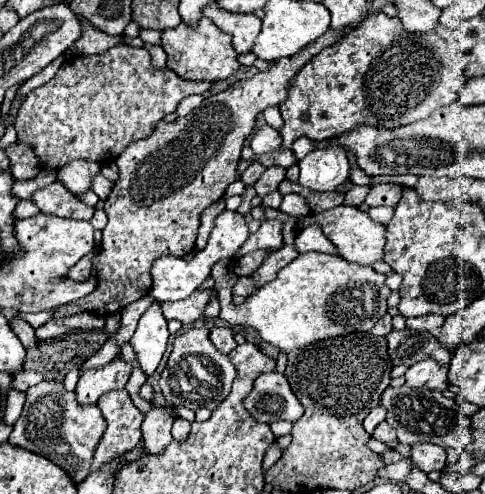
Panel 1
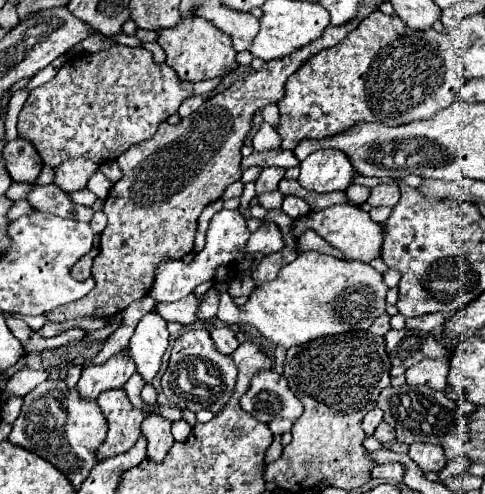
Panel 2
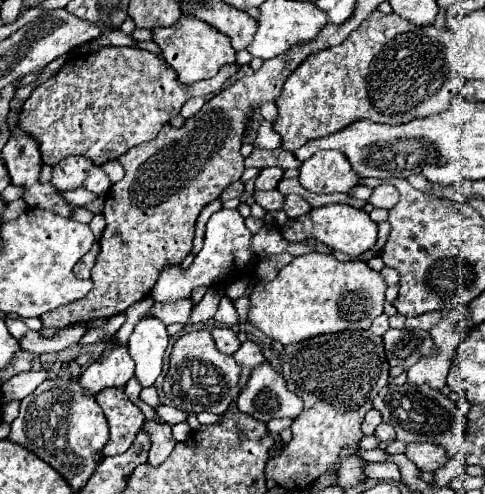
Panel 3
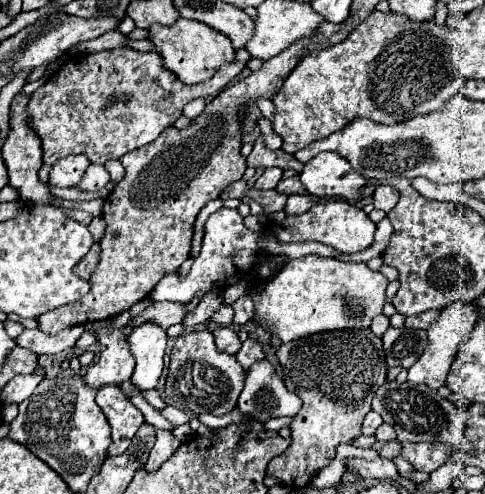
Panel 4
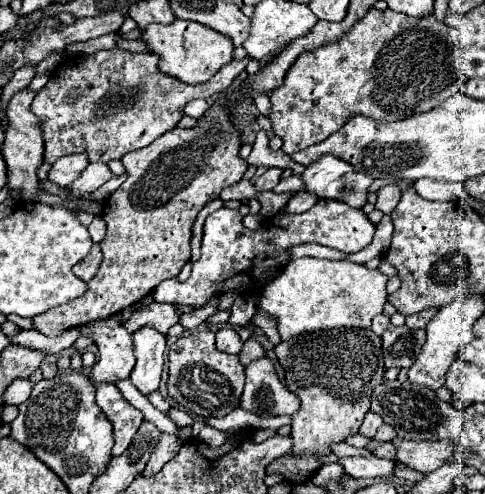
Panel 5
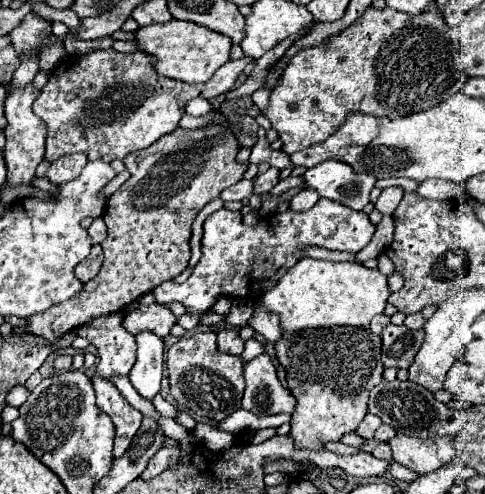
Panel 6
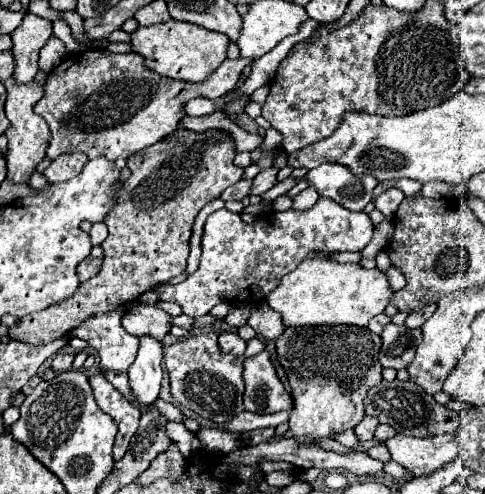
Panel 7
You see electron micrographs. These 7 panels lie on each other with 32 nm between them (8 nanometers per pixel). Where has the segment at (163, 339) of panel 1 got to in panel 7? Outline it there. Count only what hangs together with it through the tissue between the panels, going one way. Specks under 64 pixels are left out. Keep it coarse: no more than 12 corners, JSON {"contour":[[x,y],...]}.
{"contour":[[140,338],[128,368],[134,406],[152,404],[160,392],[162,346]]}

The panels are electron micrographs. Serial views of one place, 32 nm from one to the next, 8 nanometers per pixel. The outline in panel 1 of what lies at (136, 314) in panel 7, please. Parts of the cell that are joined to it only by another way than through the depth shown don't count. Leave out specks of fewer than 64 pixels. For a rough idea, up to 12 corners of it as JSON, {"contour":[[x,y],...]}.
{"contour":[[212,290],[162,304],[164,318],[192,324],[202,318]]}

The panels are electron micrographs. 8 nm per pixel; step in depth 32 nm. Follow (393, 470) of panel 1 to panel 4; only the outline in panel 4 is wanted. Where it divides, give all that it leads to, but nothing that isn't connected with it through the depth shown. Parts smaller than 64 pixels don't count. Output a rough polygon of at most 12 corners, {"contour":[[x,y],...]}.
{"contour":[[346,460],[346,468],[360,478],[396,478],[392,460]]}

